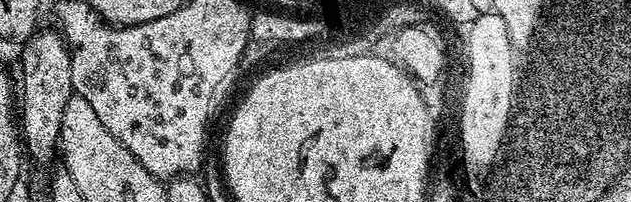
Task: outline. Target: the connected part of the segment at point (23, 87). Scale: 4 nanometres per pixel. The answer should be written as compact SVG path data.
M38 28L23 43L21 53L21 85L19 81L19 129L26 152L37 161L45 163L59 149L63 111L74 97L71 83L71 59L73 54L64 36L56 28Z

